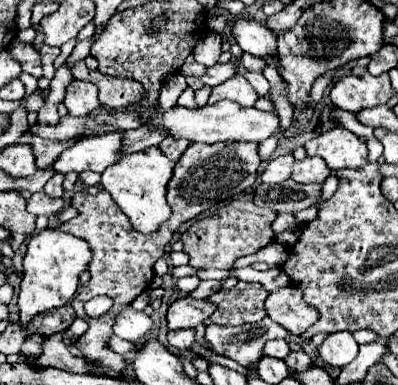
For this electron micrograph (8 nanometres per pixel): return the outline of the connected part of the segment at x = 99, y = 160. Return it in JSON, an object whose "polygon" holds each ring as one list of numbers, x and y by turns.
{"polygon":[[121,132,103,134,97,138,91,136,63,150,61,156,53,162,51,170,61,174,69,174,69,172,81,174,83,170,93,170,101,174,107,166,119,160,117,156,119,148,121,148]]}

